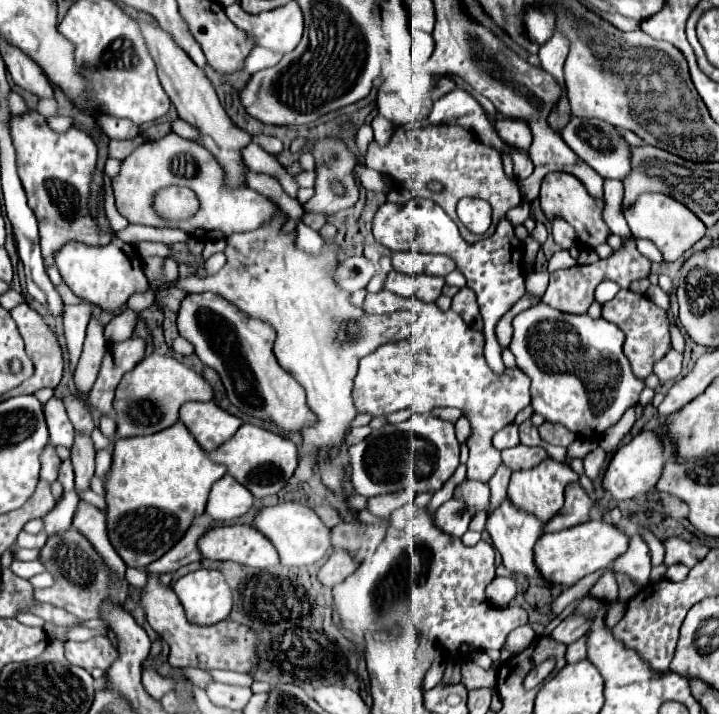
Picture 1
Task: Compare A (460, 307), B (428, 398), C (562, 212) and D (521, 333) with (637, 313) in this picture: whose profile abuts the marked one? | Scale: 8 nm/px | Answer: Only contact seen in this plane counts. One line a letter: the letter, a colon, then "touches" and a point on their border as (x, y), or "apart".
A: apart
B: apart
C: apart
D: touches (622, 346)

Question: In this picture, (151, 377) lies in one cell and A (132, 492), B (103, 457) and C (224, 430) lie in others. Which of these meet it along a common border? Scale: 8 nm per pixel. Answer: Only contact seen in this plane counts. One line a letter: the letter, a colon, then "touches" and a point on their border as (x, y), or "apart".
A: touches (148, 434)
B: apart
C: touches (192, 401)

